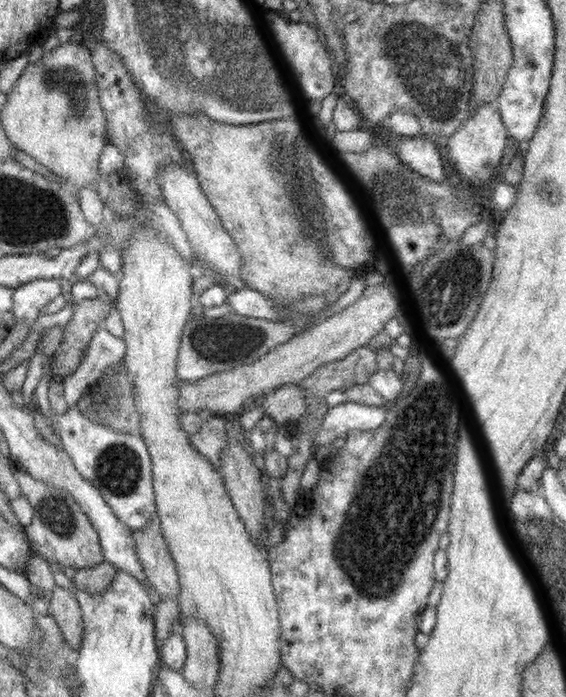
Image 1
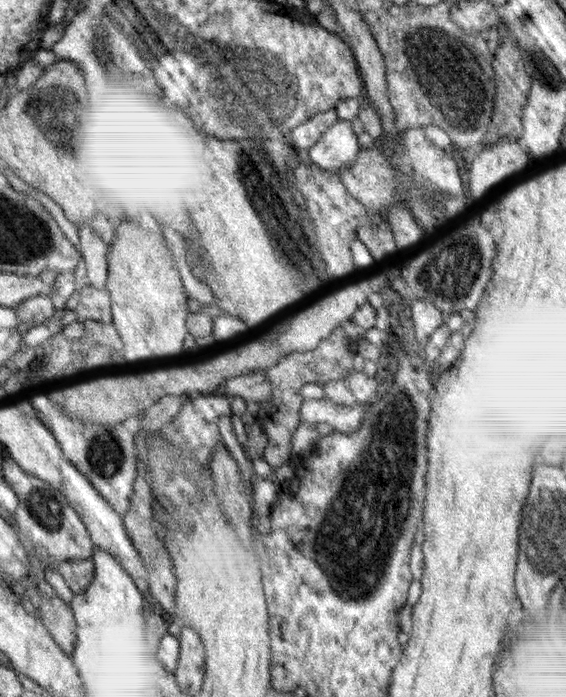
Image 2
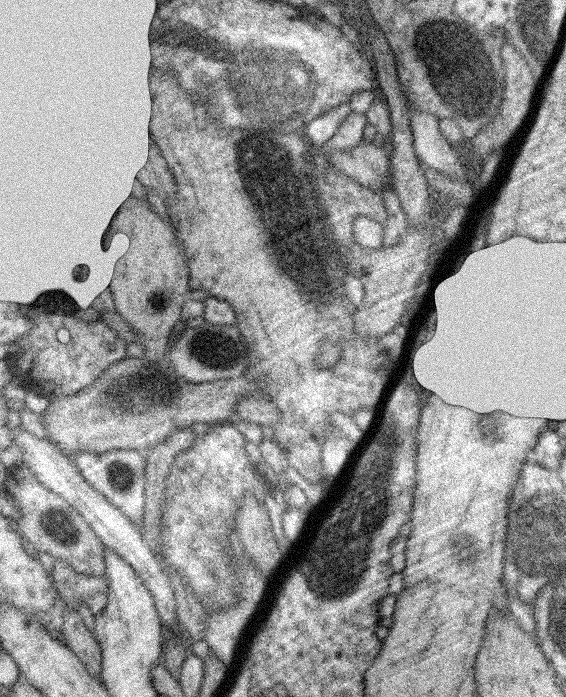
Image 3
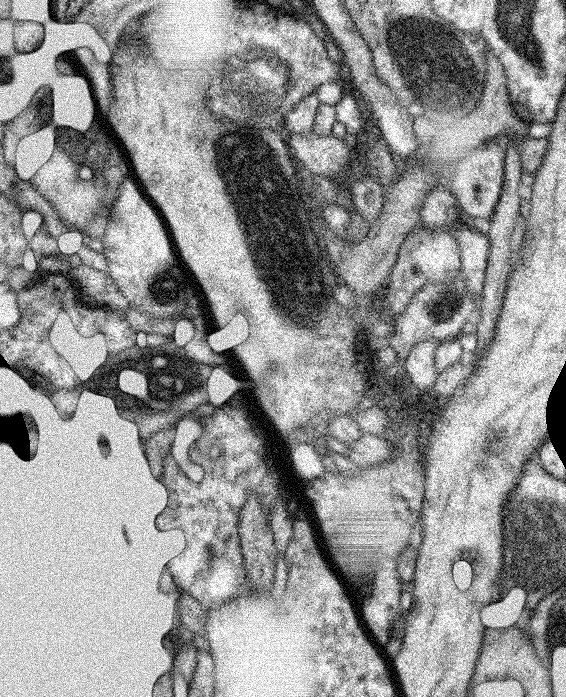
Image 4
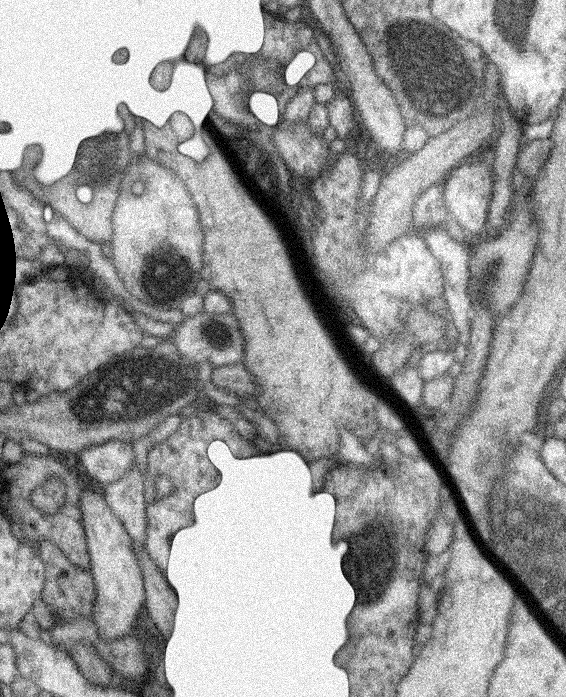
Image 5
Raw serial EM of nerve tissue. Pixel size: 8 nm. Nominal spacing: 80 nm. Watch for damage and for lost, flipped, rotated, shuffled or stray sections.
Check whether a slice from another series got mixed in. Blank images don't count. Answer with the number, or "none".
none

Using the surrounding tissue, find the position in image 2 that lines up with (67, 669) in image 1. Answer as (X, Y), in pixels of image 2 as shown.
(59, 667)

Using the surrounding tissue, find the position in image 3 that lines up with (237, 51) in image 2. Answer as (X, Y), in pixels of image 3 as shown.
(245, 49)

